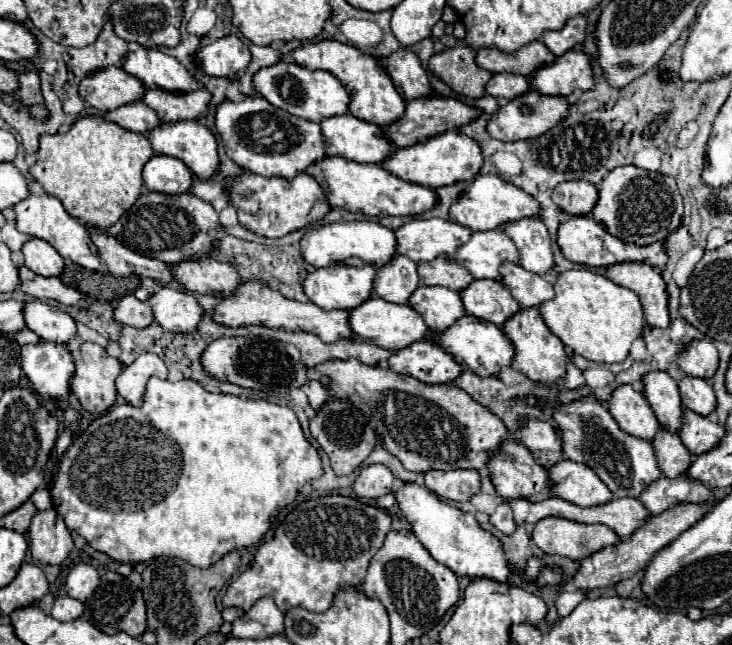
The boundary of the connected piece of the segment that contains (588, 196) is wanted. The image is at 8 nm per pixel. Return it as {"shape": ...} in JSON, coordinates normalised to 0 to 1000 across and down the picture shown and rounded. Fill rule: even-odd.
{"shape":[[[801,279],[765,282],[754,295],[754,310],[768,329],[779,335],[803,335],[817,310],[817,291]]]}

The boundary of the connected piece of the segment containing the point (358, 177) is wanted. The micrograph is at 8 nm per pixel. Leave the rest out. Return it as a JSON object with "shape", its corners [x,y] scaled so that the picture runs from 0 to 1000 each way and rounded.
{"shape":[[[443,242],[443,248],[432,248],[432,254],[423,254],[418,260],[418,270],[423,270],[440,288],[445,310],[454,322],[470,322],[475,329],[495,329],[500,335],[522,335],[525,329],[530,335],[566,335],[566,332],[577,332],[587,322],[593,322],[593,316],[596,316],[596,301],[590,291],[552,282],[552,279],[536,273],[533,267],[527,267],[519,254],[486,254],[484,248],[470,248],[464,242]]]}

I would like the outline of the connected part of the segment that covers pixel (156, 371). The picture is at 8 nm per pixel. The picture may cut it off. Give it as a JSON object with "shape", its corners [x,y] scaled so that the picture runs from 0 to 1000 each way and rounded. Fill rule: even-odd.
{"shape":[[[197,546],[186,555],[183,564],[172,567],[164,583],[158,586],[158,602],[161,602],[161,611],[180,629],[191,629],[194,626],[194,617],[197,617],[197,608],[199,608],[199,592],[208,586],[208,583],[216,583],[221,589],[227,589],[230,583],[230,574],[227,574],[227,564],[208,546]]]}

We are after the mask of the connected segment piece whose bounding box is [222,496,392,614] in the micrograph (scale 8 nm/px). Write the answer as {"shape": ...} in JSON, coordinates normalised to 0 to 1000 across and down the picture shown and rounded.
{"shape":[[[445,769],[432,775],[418,775],[407,781],[380,816],[372,837],[361,840],[342,874],[342,884],[331,887],[322,899],[314,902],[309,924],[303,927],[306,940],[328,940],[331,946],[342,946],[344,936],[361,924],[372,927],[377,940],[391,952],[396,943],[418,943],[423,949],[445,949],[454,940],[454,930],[462,915],[470,909],[492,912],[500,893],[500,881],[508,862],[522,850],[525,831],[533,825],[536,803],[527,791],[495,781],[484,772],[470,769]]]}

